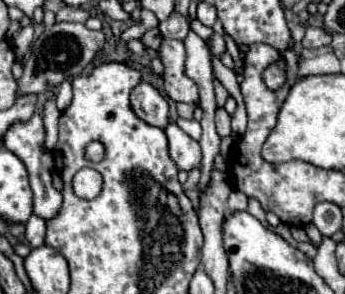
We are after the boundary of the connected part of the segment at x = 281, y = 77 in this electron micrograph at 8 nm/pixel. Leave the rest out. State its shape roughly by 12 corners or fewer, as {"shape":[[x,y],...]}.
{"shape":[[283,64],[271,66],[263,80],[271,90],[285,82]]}

